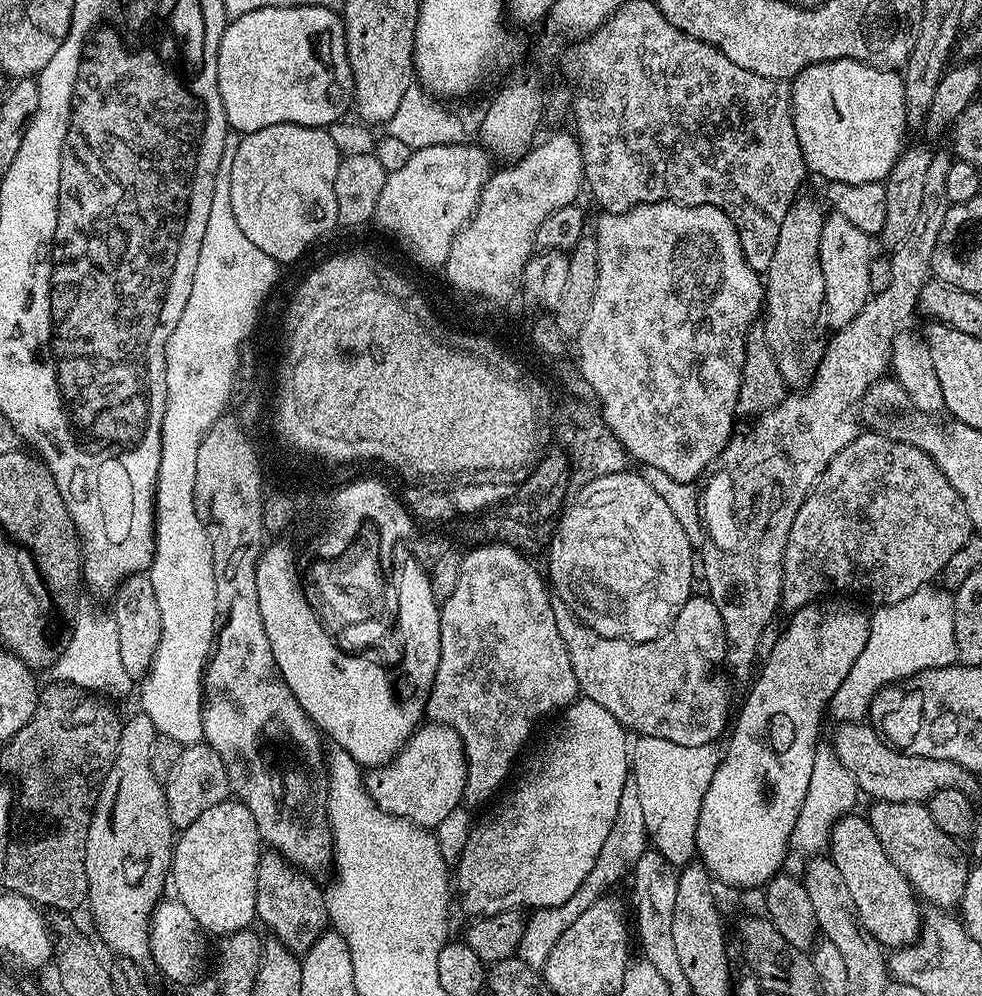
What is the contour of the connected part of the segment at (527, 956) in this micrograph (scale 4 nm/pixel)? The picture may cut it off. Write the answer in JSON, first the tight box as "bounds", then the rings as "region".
{"bounds":[518,774,650,969],"region":[[[629,774],[622,786],[622,798],[618,798],[618,814],[614,818],[614,826],[610,826],[610,834],[602,846],[602,854],[598,854],[598,862],[594,862],[594,870],[590,870],[590,874],[586,876],[586,882],[578,886],[578,890],[574,892],[574,898],[566,898],[562,906],[537,908],[531,913],[530,919],[524,925],[524,937],[518,953],[520,959],[531,968],[543,969],[558,938],[562,938],[562,934],[566,934],[566,930],[574,926],[574,921],[585,910],[590,910],[590,906],[594,906],[594,902],[609,891],[608,884],[614,883],[619,876],[627,877],[631,873],[632,865],[636,864],[642,853],[649,851],[649,848],[650,841],[645,815],[642,814],[641,799],[638,795],[637,779]]]}

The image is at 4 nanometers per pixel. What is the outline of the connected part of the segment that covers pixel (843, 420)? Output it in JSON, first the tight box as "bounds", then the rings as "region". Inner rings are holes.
{"bounds":[702,151,953,683],"region":[[[947,151],[936,152],[933,155],[932,161],[930,162],[930,168],[927,171],[926,182],[923,183],[923,197],[922,197],[922,206],[919,207],[918,218],[915,219],[914,228],[910,231],[909,236],[901,242],[901,244],[893,247],[890,252],[890,271],[891,281],[887,285],[887,289],[883,290],[882,293],[873,295],[867,302],[866,306],[862,306],[862,310],[858,310],[858,318],[852,319],[847,323],[846,327],[837,329],[833,334],[832,338],[829,337],[829,340],[825,343],[825,352],[823,360],[820,363],[819,367],[816,368],[816,373],[812,378],[810,385],[807,385],[804,389],[794,390],[790,393],[787,393],[783,400],[776,407],[772,407],[771,410],[764,412],[763,416],[755,417],[753,421],[754,426],[749,430],[748,427],[744,426],[739,427],[738,431],[733,433],[731,439],[728,440],[727,446],[722,450],[722,454],[717,456],[714,461],[714,467],[711,469],[710,475],[707,477],[708,485],[705,488],[702,488],[702,515],[704,517],[704,530],[707,536],[707,539],[712,540],[712,544],[720,552],[725,552],[728,559],[725,560],[722,564],[722,571],[728,575],[728,620],[724,624],[724,637],[725,637],[725,654],[724,654],[724,666],[725,669],[730,670],[731,676],[738,682],[749,683],[754,676],[756,665],[754,662],[756,660],[756,652],[760,650],[760,638],[762,630],[773,621],[773,614],[777,610],[779,611],[781,605],[781,578],[782,570],[784,569],[784,558],[785,558],[785,548],[786,540],[789,537],[790,528],[793,526],[794,517],[798,514],[798,510],[801,509],[802,502],[805,501],[805,498],[809,496],[810,490],[817,482],[817,478],[821,476],[824,472],[826,466],[829,465],[830,461],[841,452],[845,446],[849,445],[850,442],[858,436],[862,430],[862,426],[859,419],[859,413],[857,412],[857,406],[862,401],[865,394],[865,390],[873,384],[874,381],[881,379],[889,369],[891,363],[892,355],[892,346],[893,340],[898,333],[902,331],[909,331],[912,324],[909,324],[907,321],[912,316],[912,311],[915,313],[917,311],[920,295],[922,294],[922,286],[926,286],[926,282],[930,279],[930,273],[932,271],[932,259],[934,258],[934,246],[938,242],[938,234],[942,234],[942,222],[946,222],[946,214],[950,207],[948,199],[946,198],[946,174],[950,170],[952,165],[953,157],[949,155]]]}

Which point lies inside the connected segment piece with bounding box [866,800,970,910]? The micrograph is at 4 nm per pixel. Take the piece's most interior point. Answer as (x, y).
(933, 864)

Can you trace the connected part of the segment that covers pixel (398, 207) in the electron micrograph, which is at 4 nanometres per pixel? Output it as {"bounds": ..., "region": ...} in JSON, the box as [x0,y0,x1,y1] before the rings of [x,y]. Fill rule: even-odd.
{"bounds":[374,143,490,269],"region":[[[479,143],[434,145],[425,149],[409,151],[408,161],[388,172],[386,182],[382,186],[382,194],[378,194],[378,206],[374,217],[375,223],[380,223],[385,233],[396,232],[407,248],[411,249],[418,258],[428,264],[429,269],[439,269],[448,261],[450,246],[460,229],[476,212],[476,204],[488,181],[490,156]]]}

